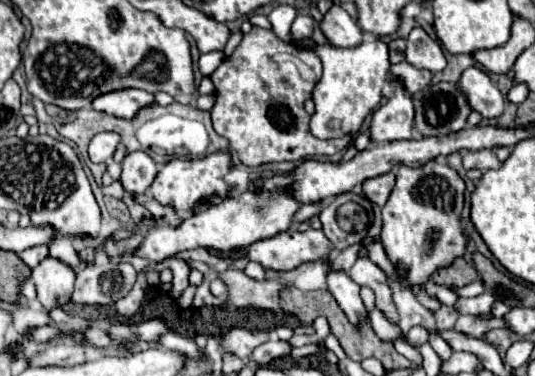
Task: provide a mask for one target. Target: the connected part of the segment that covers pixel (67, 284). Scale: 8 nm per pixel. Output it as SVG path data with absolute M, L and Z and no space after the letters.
M47 257L33 269L31 279L37 287L37 299L45 309L69 303L75 283L75 271L67 263L55 257Z

